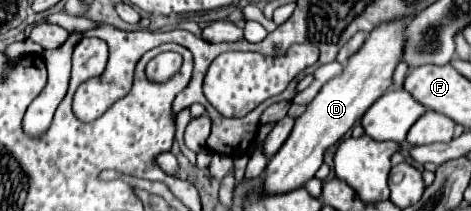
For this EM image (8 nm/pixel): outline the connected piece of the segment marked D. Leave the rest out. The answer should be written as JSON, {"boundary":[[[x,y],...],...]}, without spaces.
{"boundary":[[[383,23],[379,29],[371,31],[365,45],[349,59],[343,73],[321,87],[319,95],[307,105],[307,111],[295,119],[293,131],[281,149],[269,159],[263,183],[259,187],[261,195],[283,195],[303,187],[321,167],[323,153],[337,143],[357,119],[391,87],[391,75],[399,63],[403,49],[403,23]]]}

